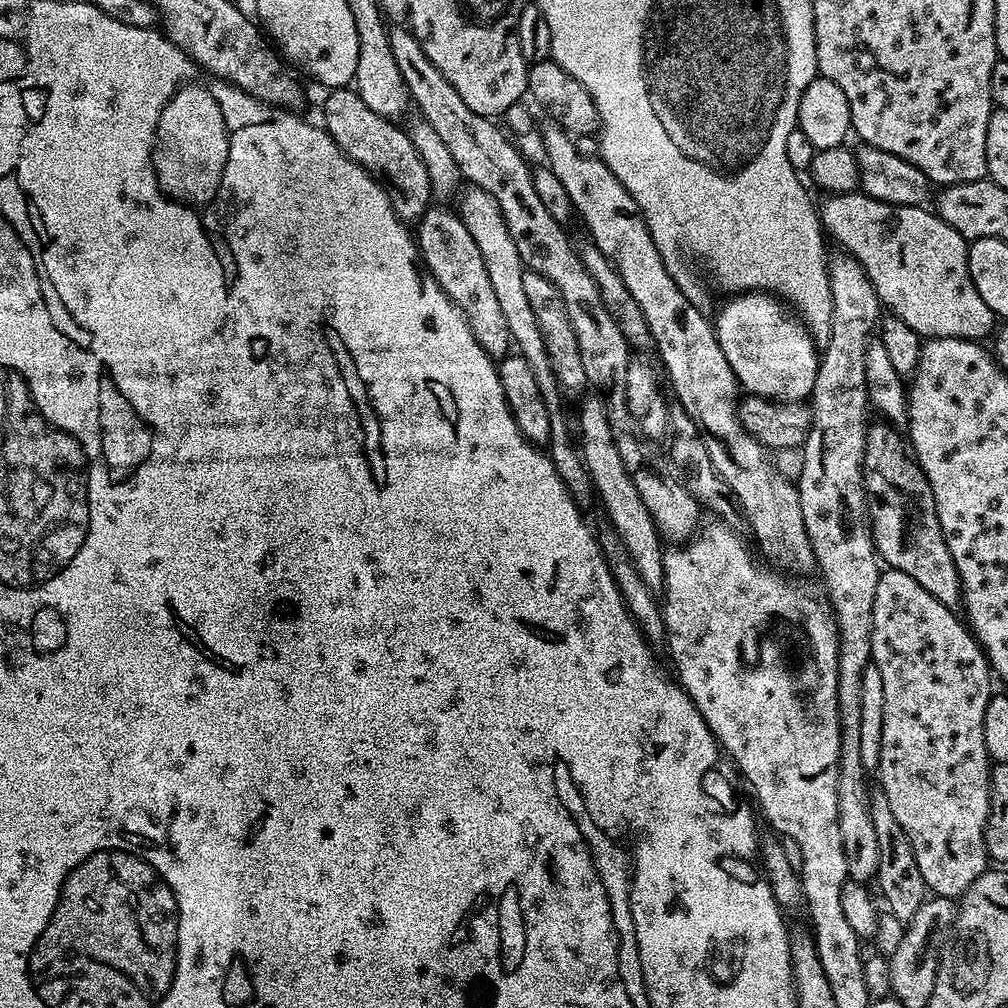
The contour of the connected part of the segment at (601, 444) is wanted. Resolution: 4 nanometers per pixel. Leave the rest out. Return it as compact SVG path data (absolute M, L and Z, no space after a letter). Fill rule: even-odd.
M585 395L580 408L580 453L584 465L589 472L591 487L599 496L606 514L610 520L611 529L625 544L629 558L641 575L646 586L653 593L659 593L664 586L664 553L659 532L654 526L652 515L646 504L639 497L638 490L629 476L629 472L618 453L617 443L614 442L613 431L610 430L609 418L606 414L604 401L599 395ZM661 547L661 548L660 548Z

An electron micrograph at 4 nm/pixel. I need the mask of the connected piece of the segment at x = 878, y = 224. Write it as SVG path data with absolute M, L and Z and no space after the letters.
M857 190L841 196L829 195L823 205L819 205L820 223L827 235L840 243L839 247L853 256L866 270L881 305L888 308L895 319L906 322L922 338L958 338L984 342L997 331L998 317L982 302L982 294L970 278L968 265L969 241L965 240L954 226L950 226L927 207L891 205L890 202L878 201Z

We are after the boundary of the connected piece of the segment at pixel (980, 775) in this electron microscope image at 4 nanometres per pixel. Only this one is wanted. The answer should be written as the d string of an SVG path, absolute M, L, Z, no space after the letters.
M894 568L881 571L878 590L874 590L871 663L882 674L886 697L879 791L886 794L898 826L906 830L927 891L936 896L963 897L964 891L990 864L984 841L990 814L990 761L982 722L994 695L994 673L967 623L908 574Z

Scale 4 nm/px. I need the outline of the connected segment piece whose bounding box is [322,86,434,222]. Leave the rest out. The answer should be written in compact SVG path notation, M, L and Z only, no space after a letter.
M355 87L333 88L327 95L328 97L324 100L324 121L322 121L324 131L330 134L330 138L354 163L366 169L384 187L384 193L390 198L390 206L398 214L400 220L419 222L433 203L434 193L428 167L426 162L422 162L411 135L405 129L403 132L396 125L399 123L370 110L370 106L366 106L366 102L362 102L362 98L356 93Z

